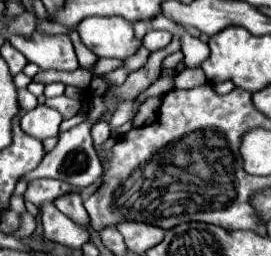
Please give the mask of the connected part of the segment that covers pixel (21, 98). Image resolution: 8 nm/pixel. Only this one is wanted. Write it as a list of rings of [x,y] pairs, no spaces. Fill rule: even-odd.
[[[27,88],[18,89],[17,93],[19,105],[26,112],[34,109],[38,105],[37,97],[30,93]]]

